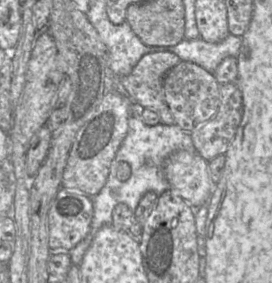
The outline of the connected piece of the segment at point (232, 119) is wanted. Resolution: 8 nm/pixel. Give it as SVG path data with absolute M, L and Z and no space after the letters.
M226 57L218 65L213 76L218 83L220 93L219 109L211 119L199 124L193 131L190 132L196 151L208 162L219 155L226 154L236 135L243 115L243 99L238 81L237 57Z

